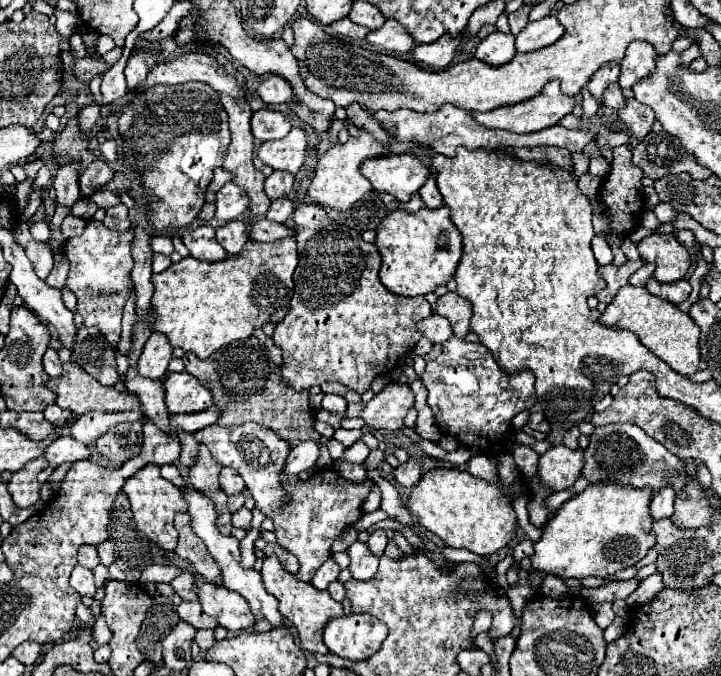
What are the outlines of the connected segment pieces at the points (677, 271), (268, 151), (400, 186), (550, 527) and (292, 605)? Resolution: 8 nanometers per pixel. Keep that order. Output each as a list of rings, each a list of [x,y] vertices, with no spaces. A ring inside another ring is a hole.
[[[652,234],[638,242],[638,252],[644,262],[654,264],[658,282],[682,280],[690,268],[690,254],[672,234]]]
[[[292,128],[288,132],[288,136],[280,138],[280,140],[264,142],[258,148],[256,156],[264,164],[272,166],[274,170],[286,170],[292,176],[296,176],[300,166],[304,164],[304,158],[306,158],[304,156],[306,154],[306,144],[308,144],[308,140],[306,140],[304,130],[302,128]]]
[[[412,154],[368,158],[360,166],[360,172],[372,182],[376,192],[388,192],[400,202],[410,200],[410,194],[418,192],[430,176],[430,170],[422,160]]]
[[[590,484],[584,492],[572,496],[546,520],[540,530],[540,540],[534,542],[532,568],[542,574],[568,578],[612,576],[624,568],[634,566],[654,546],[652,522],[648,504],[650,490],[618,486],[618,484]]]
[[[270,556],[270,558],[264,558],[264,564],[262,564],[262,580],[264,580],[264,586],[270,594],[274,594],[280,602],[278,610],[280,614],[296,626],[298,634],[300,634],[300,644],[304,650],[312,652],[312,654],[328,654],[328,648],[326,644],[322,642],[322,624],[326,624],[330,618],[334,616],[342,616],[342,604],[336,602],[326,590],[316,590],[312,584],[304,584],[300,582],[294,574],[286,572],[282,568],[282,564],[278,562],[278,558]]]

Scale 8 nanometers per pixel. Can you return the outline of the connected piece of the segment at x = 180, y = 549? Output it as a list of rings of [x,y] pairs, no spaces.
[[[176,514],[174,518],[174,528],[178,530],[178,546],[176,546],[176,554],[184,560],[188,560],[194,568],[196,574],[200,574],[204,580],[212,580],[218,582],[220,574],[218,574],[218,566],[216,562],[210,558],[206,546],[200,542],[200,538],[190,530],[190,518],[186,518],[186,514]]]

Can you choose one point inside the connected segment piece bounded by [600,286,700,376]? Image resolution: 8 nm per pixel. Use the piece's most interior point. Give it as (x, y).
(663, 328)

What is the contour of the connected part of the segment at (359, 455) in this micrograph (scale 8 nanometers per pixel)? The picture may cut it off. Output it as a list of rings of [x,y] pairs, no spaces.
[[[358,440],[356,444],[352,444],[350,448],[344,450],[344,454],[340,456],[340,460],[352,462],[352,464],[364,464],[364,460],[368,458],[368,454],[370,454],[370,448],[362,440]]]

